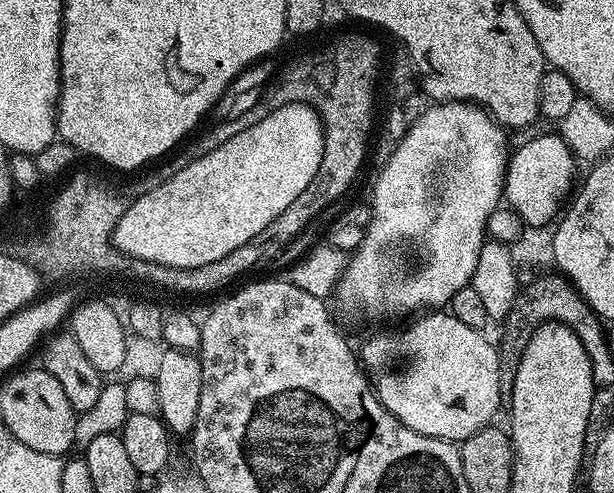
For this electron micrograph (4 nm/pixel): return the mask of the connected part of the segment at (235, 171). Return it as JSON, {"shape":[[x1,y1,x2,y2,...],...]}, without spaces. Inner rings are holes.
{"shape":[[287,103,271,111,258,125,243,130,205,156,190,160,186,168,179,169,153,192,133,198,117,223,111,242,129,259,141,258,178,269,210,265,246,245,280,213,290,210,310,181,314,181,323,152,324,126,320,124,320,114,307,103]]}

